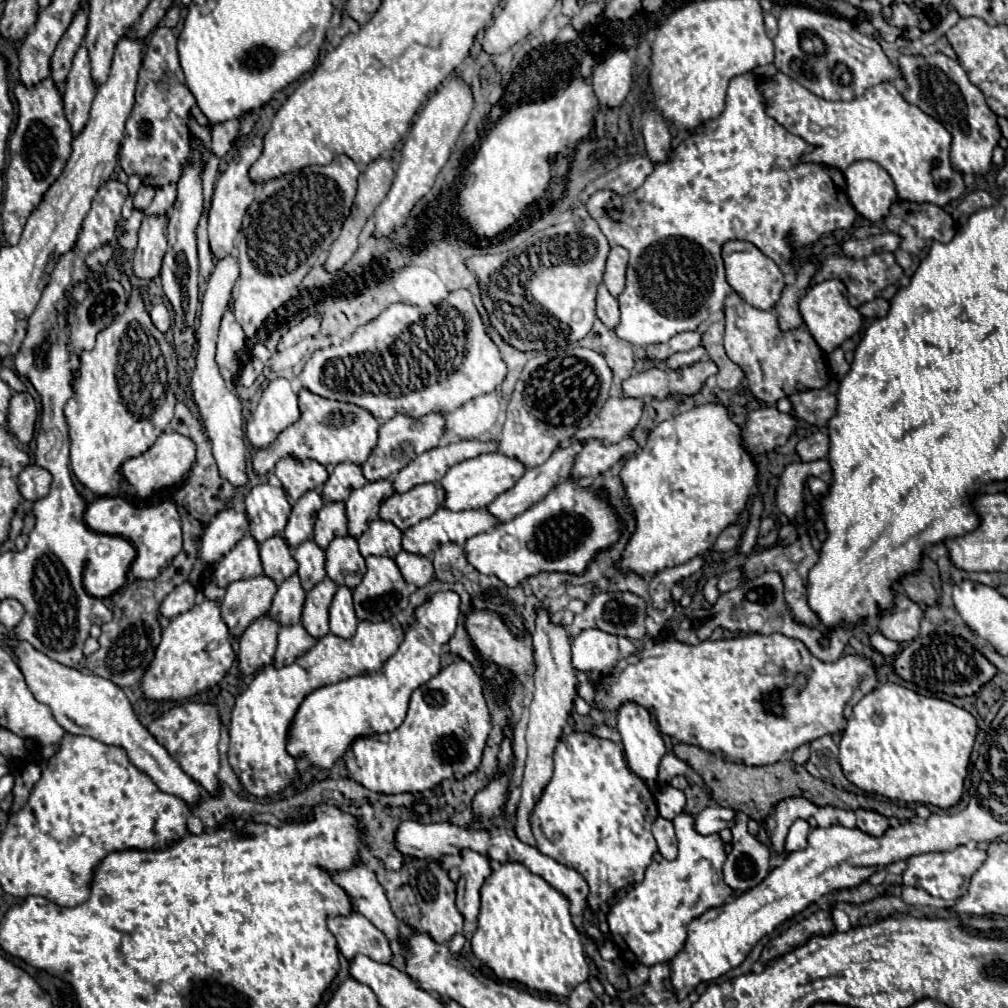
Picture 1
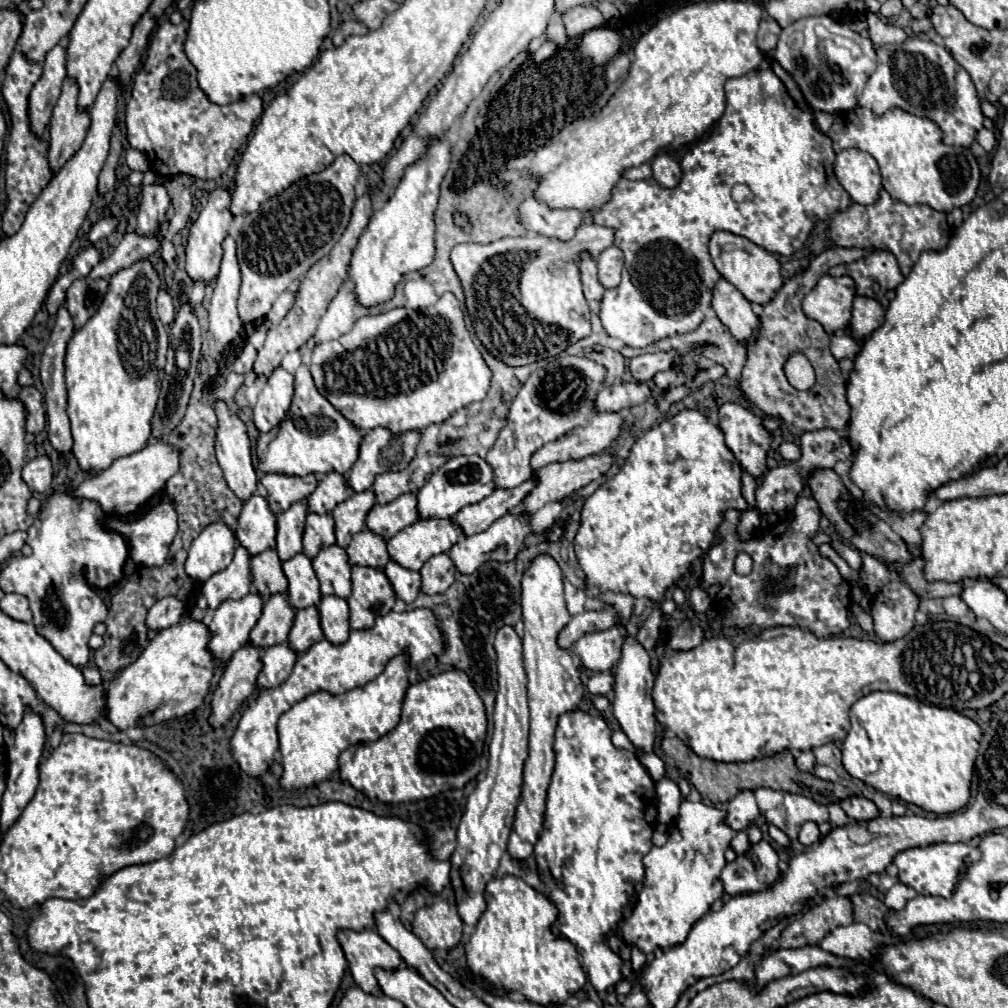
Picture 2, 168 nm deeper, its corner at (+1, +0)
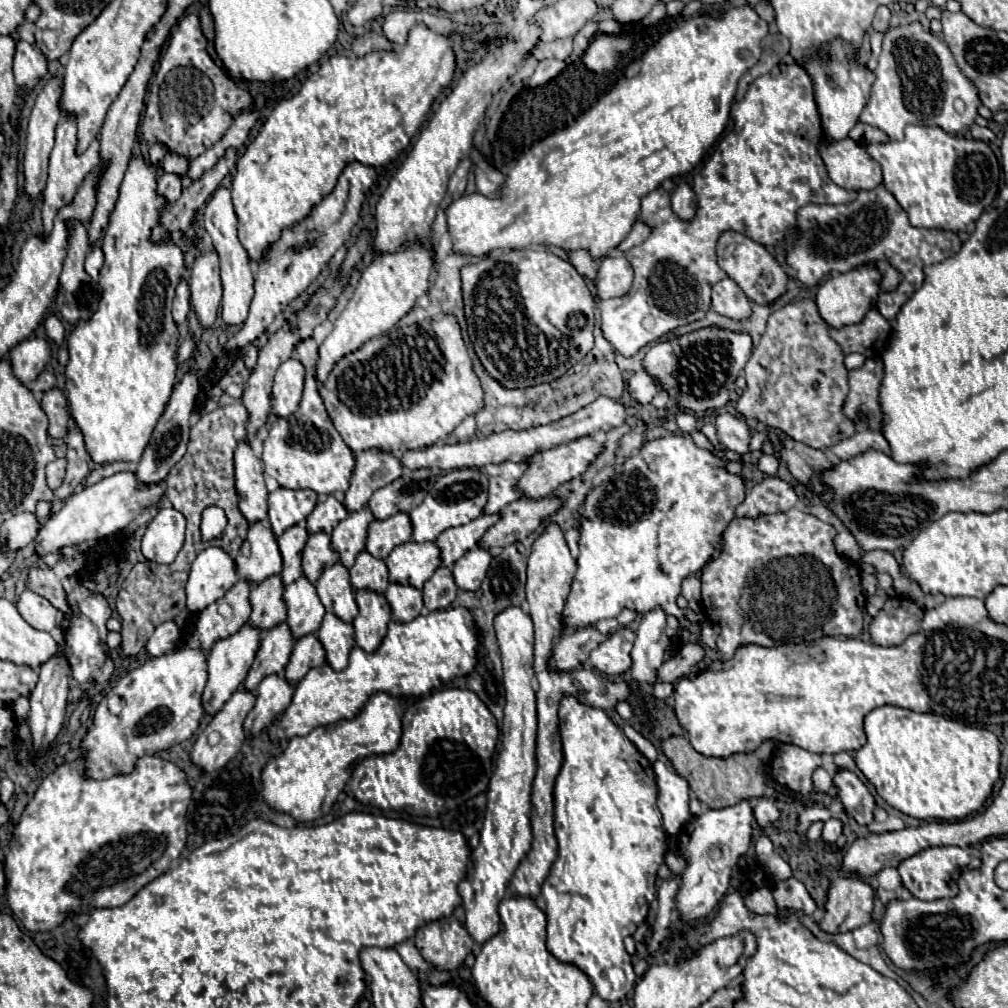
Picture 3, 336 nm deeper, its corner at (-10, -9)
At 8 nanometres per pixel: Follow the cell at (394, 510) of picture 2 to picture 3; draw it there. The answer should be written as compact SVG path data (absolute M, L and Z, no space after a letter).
M397 513L387 519L375 519L369 525L365 549L379 559L385 559L397 545L411 539L411 519L409 513Z

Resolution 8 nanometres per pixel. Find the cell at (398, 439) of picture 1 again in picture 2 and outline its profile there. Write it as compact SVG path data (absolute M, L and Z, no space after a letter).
M374 428L372 432L366 432L360 444L358 460L350 468L350 474L346 478L348 488L354 492L364 492L372 488L372 480L382 474L382 472L394 472L394 470L404 470L410 460L416 456L416 450L420 446L420 434L418 432L404 432L404 436L392 436L386 428Z

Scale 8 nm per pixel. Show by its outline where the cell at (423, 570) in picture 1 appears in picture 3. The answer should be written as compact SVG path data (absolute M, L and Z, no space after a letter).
M391 583L385 591L385 597L391 605L391 613L397 621L413 621L417 615L421 615L423 609L423 591L415 589L411 585Z

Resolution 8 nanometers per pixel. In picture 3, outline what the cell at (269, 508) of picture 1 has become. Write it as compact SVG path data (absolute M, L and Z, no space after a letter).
M257 521L249 527L247 541L241 545L235 563L239 575L253 583L267 579L269 575L281 573L283 559L279 553L277 537L267 523Z

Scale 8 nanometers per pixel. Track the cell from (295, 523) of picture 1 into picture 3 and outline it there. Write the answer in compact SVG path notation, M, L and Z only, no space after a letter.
M303 523L293 525L291 529L287 529L283 535L277 537L279 541L279 549L283 555L283 571L281 571L281 579L285 585L297 581L303 575L303 567L301 567L301 555L303 555L303 545L307 543L307 529Z

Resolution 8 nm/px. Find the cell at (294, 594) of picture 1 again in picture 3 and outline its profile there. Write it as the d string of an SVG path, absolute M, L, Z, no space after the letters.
M279 623L267 631L261 633L261 645L255 655L255 663L251 665L251 671L243 683L245 689L253 691L263 677L271 673L283 673L291 651L293 651L295 639L291 637L291 629L287 629L287 623Z

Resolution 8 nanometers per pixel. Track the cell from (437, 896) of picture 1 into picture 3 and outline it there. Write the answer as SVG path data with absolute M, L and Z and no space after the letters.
M457 907L449 919L451 935L443 935L439 921L431 921L415 935L415 947L437 969L457 969L473 947L473 939L461 919L463 907Z

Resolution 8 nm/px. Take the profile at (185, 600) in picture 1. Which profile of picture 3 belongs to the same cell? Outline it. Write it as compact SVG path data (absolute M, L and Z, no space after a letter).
M165 621L163 625L159 625L155 629L155 633L147 641L145 649L153 657L163 655L163 653L169 653L169 651L173 651L177 647L179 637L181 637L181 629L177 627L177 623L175 621Z

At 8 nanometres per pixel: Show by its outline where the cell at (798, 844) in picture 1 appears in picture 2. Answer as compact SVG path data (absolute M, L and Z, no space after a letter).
M806 822L806 824L802 826L802 830L800 830L798 840L800 840L802 844L806 844L806 846L810 846L810 844L818 842L818 840L820 840L820 830L818 830L818 824L816 824L816 822Z

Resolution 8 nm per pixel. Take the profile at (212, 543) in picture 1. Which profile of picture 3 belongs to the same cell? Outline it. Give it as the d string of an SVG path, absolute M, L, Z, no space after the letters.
M221 547L203 549L191 565L187 581L187 609L203 611L213 601L221 599L237 581L235 561Z

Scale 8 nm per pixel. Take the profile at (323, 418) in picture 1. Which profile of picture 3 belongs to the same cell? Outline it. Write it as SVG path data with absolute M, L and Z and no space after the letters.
M313 339L301 341L297 345L297 357L303 363L305 375L305 391L299 403L299 411L293 417L277 419L267 439L263 441L263 465L265 473L277 479L281 487L287 489L313 489L315 493L339 493L347 491L351 483L351 469L355 469L355 457L351 447L341 439L339 431L335 429L325 401L319 395L319 381L315 377L315 365L319 359L317 343Z

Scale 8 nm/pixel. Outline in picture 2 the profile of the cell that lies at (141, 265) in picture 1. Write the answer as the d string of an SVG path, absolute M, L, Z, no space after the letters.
M164 184L142 186L136 232L144 232L144 234L156 232L156 224L160 224L160 220L164 220L168 208L170 208L170 196L168 196Z

